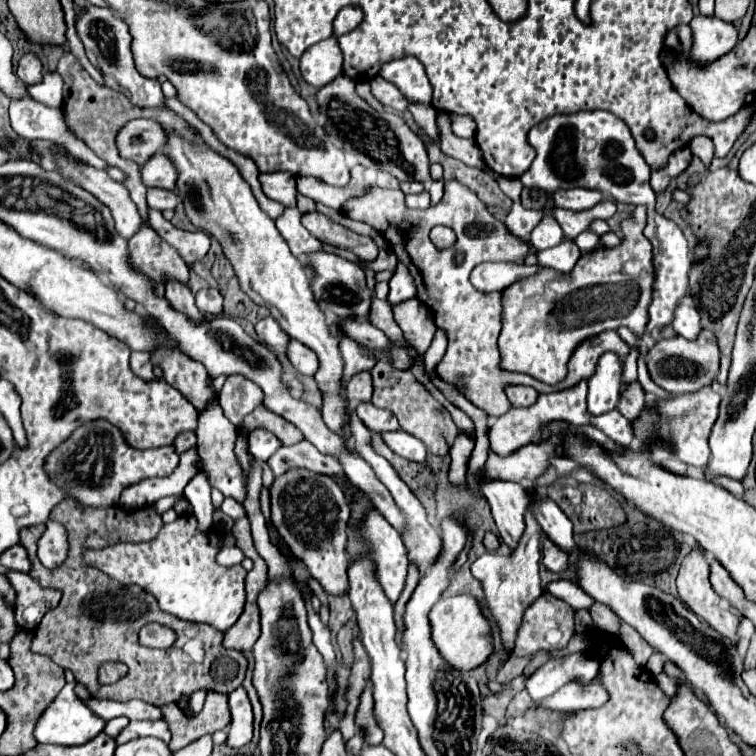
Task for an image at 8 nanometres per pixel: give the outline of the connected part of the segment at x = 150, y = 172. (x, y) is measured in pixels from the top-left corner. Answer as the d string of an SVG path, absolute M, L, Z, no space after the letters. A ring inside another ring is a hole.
M155 153L145 165L141 165L141 181L147 187L173 189L175 187L175 179L177 179L175 167L161 153Z

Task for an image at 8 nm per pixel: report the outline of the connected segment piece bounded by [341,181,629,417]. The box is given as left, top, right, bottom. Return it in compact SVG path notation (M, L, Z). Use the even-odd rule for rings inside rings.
M447 181L444 184L445 192L443 199L425 209L409 209L405 205L405 195L403 191L393 191L393 189L381 189L377 185L371 185L363 195L353 197L343 203L341 211L345 217L363 221L377 229L391 245L397 257L405 253L411 261L411 265L417 269L421 283L423 283L423 293L419 299L429 307L433 321L437 327L447 331L449 345L447 353L437 365L437 373L441 375L443 381L457 383L465 397L487 411L487 415L501 417L505 415L511 405L509 399L503 393L505 385L531 385L539 393L551 393L551 391L561 391L569 389L571 385L579 383L581 379L589 379L595 371L595 363L605 351L615 351L619 357L625 357L629 353L629 347L625 341L619 339L615 331L605 331L599 333L597 337L589 337L583 341L583 345L577 345L573 351L573 357L569 359L569 373L565 381L557 385L545 385L543 381L537 381L535 377L521 375L521 373L509 373L501 369L501 355L499 355L499 333L501 333L501 313L503 313L503 293L483 293L477 291L469 283L469 273L473 271L475 265L485 263L485 261L503 261L503 263L517 263L523 265L525 257L529 255L529 243L513 237L507 229L505 223L497 221L483 205L481 199L477 199L475 193L471 193L467 187L455 181ZM435 225L447 225L455 231L457 243L451 249L439 251L435 245L429 241L429 231Z

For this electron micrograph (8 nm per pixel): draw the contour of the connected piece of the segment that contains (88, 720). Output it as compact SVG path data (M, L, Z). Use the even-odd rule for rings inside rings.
M67 683L61 693L49 703L49 707L45 709L45 713L41 713L41 719L37 719L35 725L35 739L37 743L53 743L53 745L83 745L87 741L91 741L95 735L99 735L105 727L105 721L99 719L97 715L93 715L83 701L75 695L73 691L75 683Z

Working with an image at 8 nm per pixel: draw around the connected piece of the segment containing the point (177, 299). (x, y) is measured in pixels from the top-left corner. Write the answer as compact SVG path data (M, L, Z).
M169 281L165 289L165 297L169 297L169 305L173 305L173 309L181 309L181 313L185 313L187 317L203 317L195 307L195 299L189 287L177 281Z

